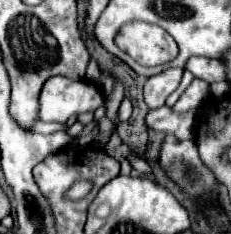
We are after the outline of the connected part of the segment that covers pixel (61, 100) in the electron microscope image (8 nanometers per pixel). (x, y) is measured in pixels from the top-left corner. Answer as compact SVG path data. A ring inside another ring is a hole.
M63 76L47 79L39 95L39 119L51 123L67 123L69 117L95 111L103 105L101 89L96 84Z

